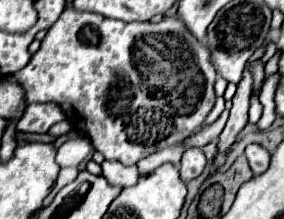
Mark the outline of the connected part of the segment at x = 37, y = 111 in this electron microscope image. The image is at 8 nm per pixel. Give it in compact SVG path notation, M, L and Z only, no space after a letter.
M54 103L28 105L26 113L18 121L18 131L22 131L22 133L48 133L48 129L62 119L64 119L64 113Z

